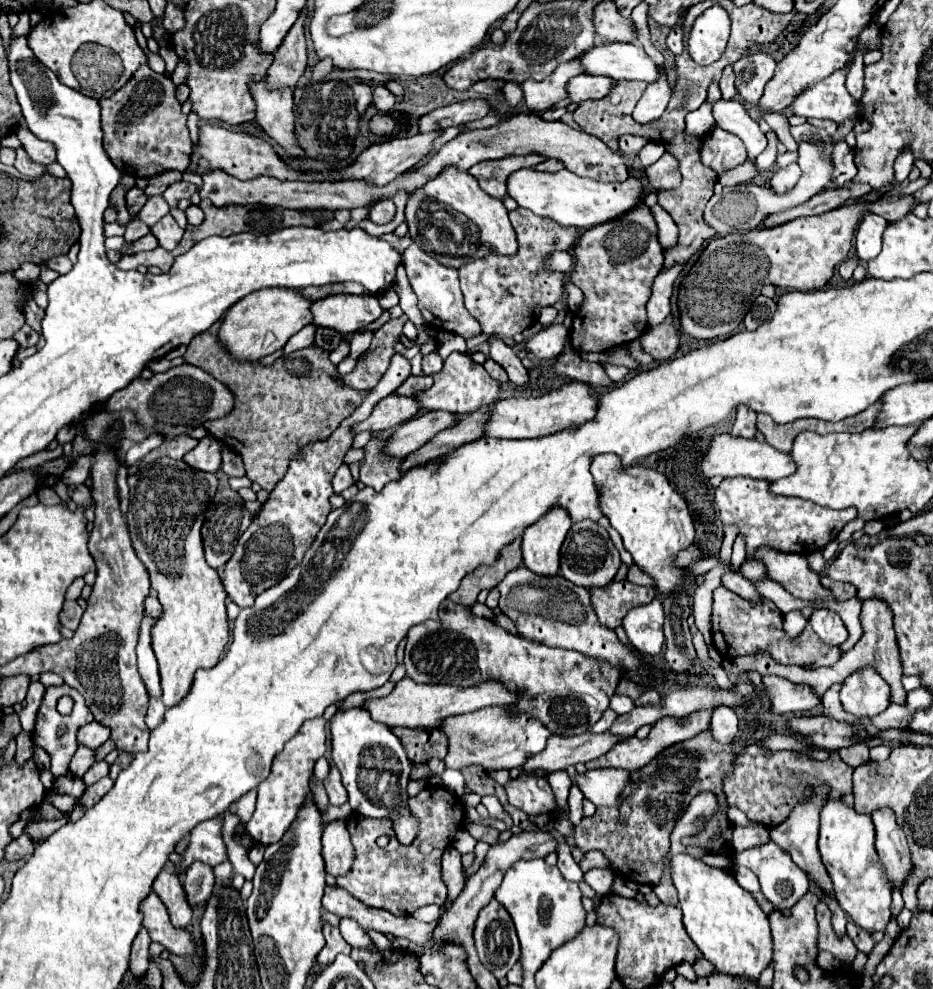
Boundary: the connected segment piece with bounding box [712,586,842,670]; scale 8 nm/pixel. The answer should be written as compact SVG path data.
M718 586L714 590L714 608L712 608L712 638L714 646L720 654L724 654L728 660L734 660L740 654L756 654L756 652L770 652L776 662L780 664L796 664L802 668L820 668L820 666L832 666L840 660L842 652L840 646L824 644L812 628L806 626L804 634L790 642L790 638L782 630L782 614L774 606L772 600L762 598L758 602L746 600L742 596L736 596L734 592L728 592L724 586Z

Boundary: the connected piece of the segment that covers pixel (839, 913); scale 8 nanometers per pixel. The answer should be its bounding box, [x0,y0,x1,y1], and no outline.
[822,896,848,936]

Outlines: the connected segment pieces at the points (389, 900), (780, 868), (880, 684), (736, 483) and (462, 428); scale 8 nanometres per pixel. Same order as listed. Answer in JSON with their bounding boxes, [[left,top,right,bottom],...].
[[336,786,464,916],[734,842,810,910],[840,668,888,716],[714,476,856,556],[402,408,490,470]]

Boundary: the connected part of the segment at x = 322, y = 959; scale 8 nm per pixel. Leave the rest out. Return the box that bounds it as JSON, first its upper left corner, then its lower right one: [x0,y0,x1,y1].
[318,926,350,966]

